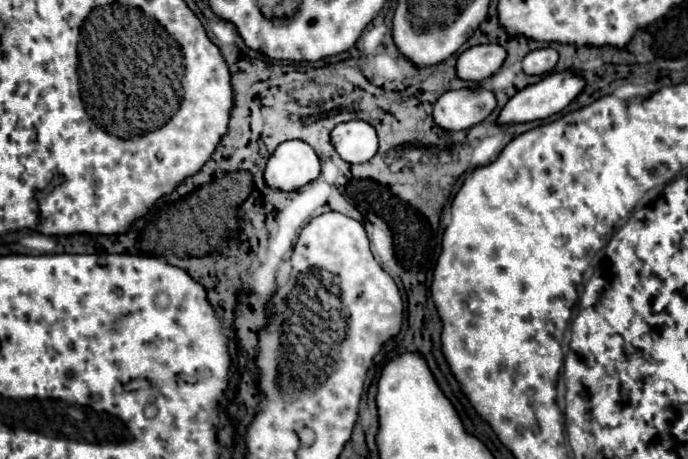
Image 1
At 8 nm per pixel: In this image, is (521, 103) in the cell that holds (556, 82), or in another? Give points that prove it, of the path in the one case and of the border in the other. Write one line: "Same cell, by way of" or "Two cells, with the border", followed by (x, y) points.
Same cell, by way of (523, 99)

